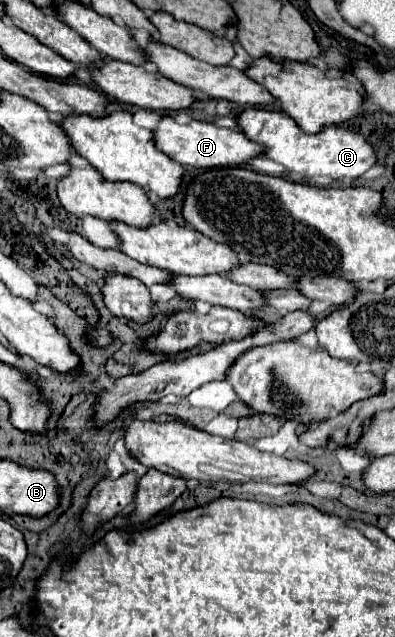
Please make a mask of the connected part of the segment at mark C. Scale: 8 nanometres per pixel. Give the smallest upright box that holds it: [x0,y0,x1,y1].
[237,108,377,180]

